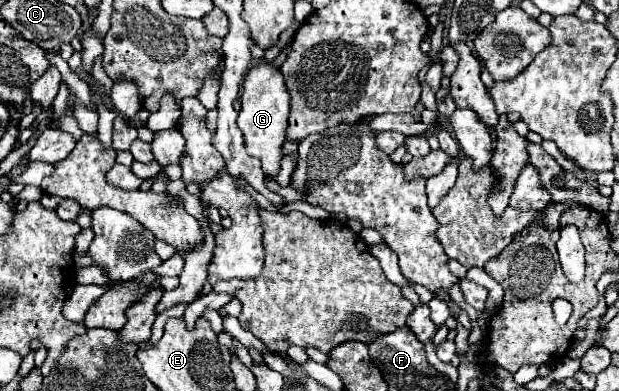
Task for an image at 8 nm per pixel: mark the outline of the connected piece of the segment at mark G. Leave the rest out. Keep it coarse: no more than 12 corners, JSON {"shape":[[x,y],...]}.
{"shape":[[270,62],[242,84],[238,126],[250,156],[278,174],[290,94]]}

